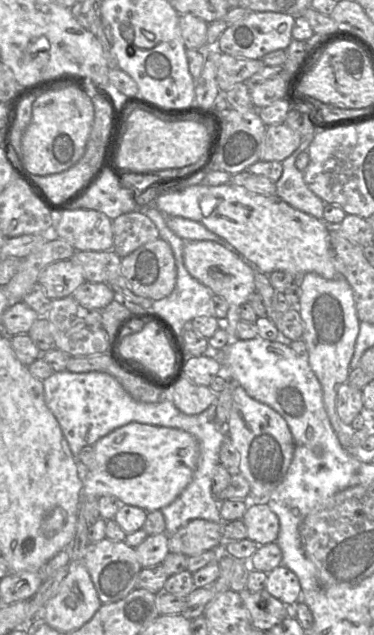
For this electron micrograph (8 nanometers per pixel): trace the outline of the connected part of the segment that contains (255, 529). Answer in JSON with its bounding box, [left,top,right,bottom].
[243,503,280,546]

